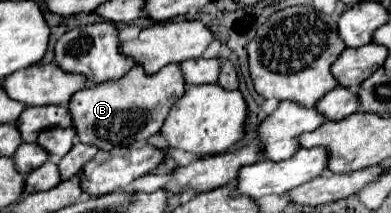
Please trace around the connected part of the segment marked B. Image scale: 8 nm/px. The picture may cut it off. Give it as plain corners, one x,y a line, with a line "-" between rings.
176,64
164,66
152,76
146,76
140,66
132,66
120,80
78,90
70,98
68,112
80,142
92,144
100,150
112,150
116,146
136,148
146,144
152,134
160,132
172,104
184,94
184,90
184,78

